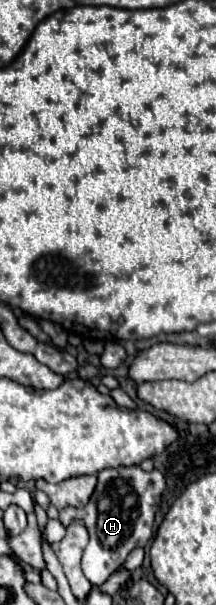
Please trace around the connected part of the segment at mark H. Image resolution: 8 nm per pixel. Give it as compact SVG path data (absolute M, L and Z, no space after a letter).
M138 465L132 467L116 467L100 471L100 485L84 507L64 507L60 511L60 521L66 525L68 521L80 519L86 523L90 541L86 547L86 557L82 561L82 569L86 579L92 585L102 585L108 577L122 569L128 553L136 547L144 547L152 537L154 513L160 505L162 491L166 487L166 479L158 469L142 471Z

